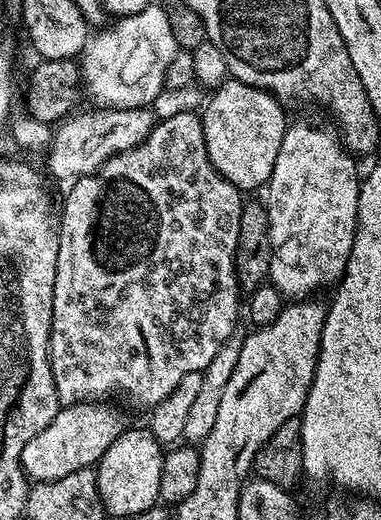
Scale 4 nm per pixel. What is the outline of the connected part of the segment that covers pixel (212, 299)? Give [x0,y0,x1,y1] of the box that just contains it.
[50,112,244,411]

